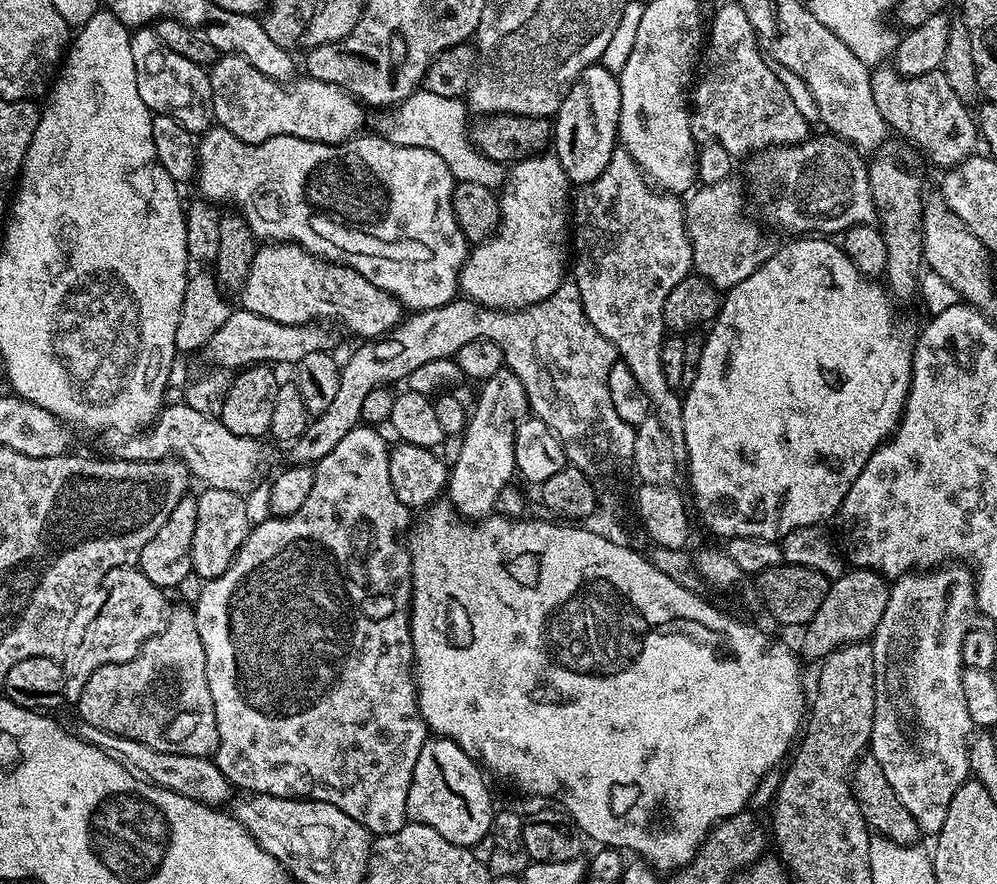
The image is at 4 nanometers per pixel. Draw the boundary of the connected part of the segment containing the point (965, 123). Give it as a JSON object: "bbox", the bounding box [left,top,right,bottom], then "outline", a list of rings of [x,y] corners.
{"bbox":[872,66,978,170],"outline":[[[880,66],[872,72],[874,106],[882,110],[882,118],[889,129],[917,144],[940,170],[961,164],[978,148],[978,124],[968,113],[969,105],[950,90],[946,74],[942,70],[927,72],[921,76],[902,76],[892,66]]]}

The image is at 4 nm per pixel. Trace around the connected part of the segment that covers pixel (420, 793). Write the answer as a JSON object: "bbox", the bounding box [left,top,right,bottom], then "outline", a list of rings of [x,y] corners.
{"bbox":[406,735,492,848],"outline":[[[433,735],[422,746],[418,762],[414,762],[414,778],[410,778],[410,790],[406,794],[408,820],[414,824],[430,826],[438,830],[446,842],[454,842],[463,848],[472,848],[492,831],[492,796],[481,765],[462,750],[450,738]]]}

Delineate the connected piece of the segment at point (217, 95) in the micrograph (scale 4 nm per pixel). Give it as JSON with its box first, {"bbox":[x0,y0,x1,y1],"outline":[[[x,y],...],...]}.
{"bbox":[208,54,365,144],"outline":[[[231,54],[221,55],[211,65],[208,77],[215,123],[230,130],[230,134],[243,144],[261,144],[275,136],[340,144],[363,129],[360,127],[364,124],[365,105],[330,82],[303,78],[285,86],[281,81],[262,74],[262,70],[254,70],[246,58]]]}

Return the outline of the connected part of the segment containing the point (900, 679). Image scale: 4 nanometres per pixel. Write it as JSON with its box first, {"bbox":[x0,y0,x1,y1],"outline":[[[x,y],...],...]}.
{"bbox":[870,562,976,834],"outline":[[[949,562],[931,570],[909,572],[891,585],[886,614],[882,614],[882,622],[878,622],[876,633],[870,638],[874,654],[874,726],[870,755],[878,758],[878,766],[882,766],[890,786],[894,786],[894,794],[898,794],[902,806],[910,810],[924,834],[942,830],[946,810],[950,810],[950,798],[954,798],[958,786],[970,776],[968,749],[974,725],[964,693],[964,637],[970,631],[968,615],[976,607],[974,576],[963,563]]]}

